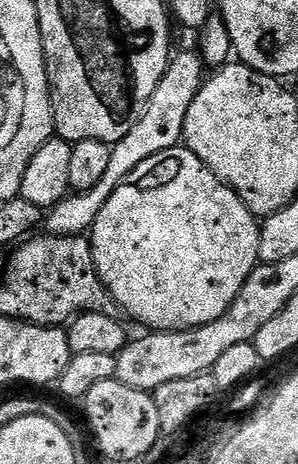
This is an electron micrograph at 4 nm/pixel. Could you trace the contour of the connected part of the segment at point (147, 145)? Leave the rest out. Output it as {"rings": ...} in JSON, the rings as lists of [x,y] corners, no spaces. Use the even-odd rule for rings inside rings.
{"rings":[[[197,51],[182,52],[179,56],[177,53],[167,66],[164,78],[160,78],[160,86],[156,86],[156,94],[152,94],[144,114],[140,114],[140,122],[136,122],[136,126],[132,126],[132,130],[128,130],[128,134],[124,134],[124,138],[117,140],[111,147],[104,178],[100,178],[100,182],[96,182],[92,190],[67,195],[55,208],[49,209],[44,220],[45,231],[55,236],[80,236],[89,233],[100,210],[104,210],[104,202],[112,198],[114,191],[128,178],[128,174],[132,174],[132,170],[136,170],[136,166],[140,166],[140,162],[152,158],[152,154],[179,147],[183,143],[188,106],[192,106],[207,72],[207,65],[203,64]]]}

